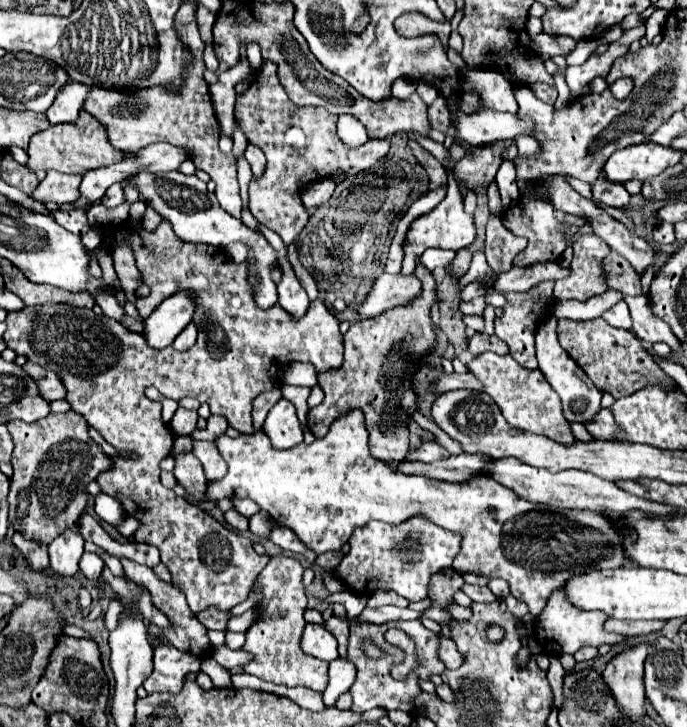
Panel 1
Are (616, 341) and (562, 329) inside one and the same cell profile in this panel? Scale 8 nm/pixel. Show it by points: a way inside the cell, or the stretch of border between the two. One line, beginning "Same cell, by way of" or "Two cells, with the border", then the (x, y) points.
Same cell, by way of (619, 339), (614, 332)

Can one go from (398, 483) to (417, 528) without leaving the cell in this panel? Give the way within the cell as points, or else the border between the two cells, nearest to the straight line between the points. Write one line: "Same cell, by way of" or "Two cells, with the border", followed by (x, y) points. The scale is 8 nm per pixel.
Two cells, with the border (372, 522), (386, 522), (388, 525), (398, 526), (410, 521), (410, 519), (421, 517), (432, 522), (432, 525), (440, 526), (440, 529), (457, 534)

